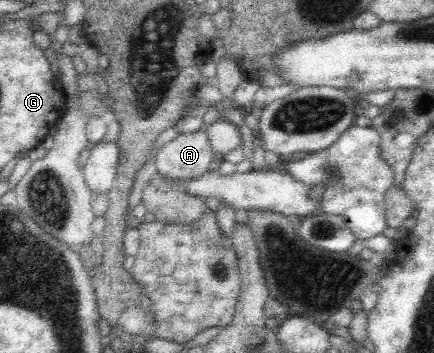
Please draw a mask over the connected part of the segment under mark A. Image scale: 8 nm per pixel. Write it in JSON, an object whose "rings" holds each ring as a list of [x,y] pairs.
{"rings":[[[207,131],[178,134],[156,154],[158,173],[170,178],[197,178],[205,174],[214,160]]]}

